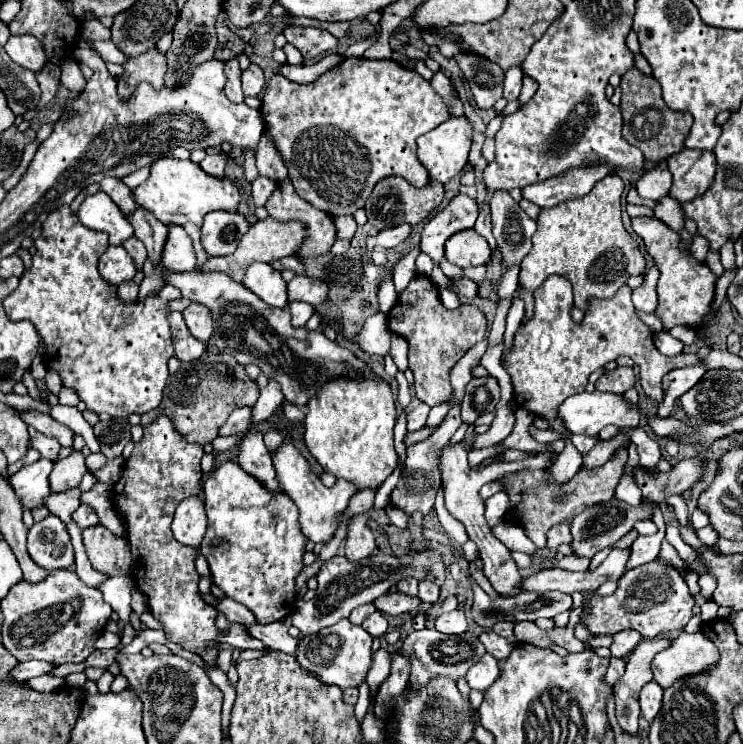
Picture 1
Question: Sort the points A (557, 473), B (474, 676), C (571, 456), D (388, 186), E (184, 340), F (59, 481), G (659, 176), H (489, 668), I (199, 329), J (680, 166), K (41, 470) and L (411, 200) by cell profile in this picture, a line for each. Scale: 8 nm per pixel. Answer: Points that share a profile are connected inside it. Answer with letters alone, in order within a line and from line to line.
A C
B H
D L
E
F
G
I
J
K

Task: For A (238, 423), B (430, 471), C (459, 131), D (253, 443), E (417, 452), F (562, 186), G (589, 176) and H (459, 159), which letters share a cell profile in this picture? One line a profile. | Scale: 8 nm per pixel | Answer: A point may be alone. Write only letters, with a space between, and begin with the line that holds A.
A
B E
C H
D
F G

